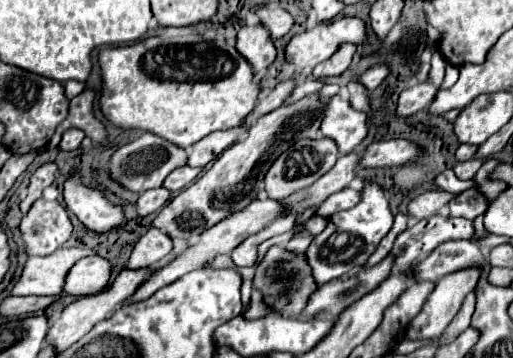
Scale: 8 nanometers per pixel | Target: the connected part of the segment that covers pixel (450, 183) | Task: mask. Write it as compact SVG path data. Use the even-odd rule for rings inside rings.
M444 170L436 180L434 180L434 188L442 188L450 194L460 194L468 188L476 188L476 182L470 180L470 182L462 182L456 178L456 174L452 170Z

